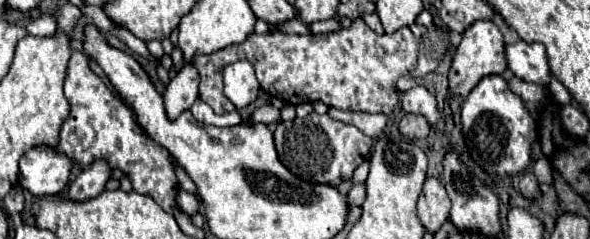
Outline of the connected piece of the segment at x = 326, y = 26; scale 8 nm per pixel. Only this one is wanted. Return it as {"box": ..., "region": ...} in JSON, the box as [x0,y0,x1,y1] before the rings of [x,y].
{"box":[309,18,341,34],"region":[[[333,18],[329,19],[327,21],[312,23],[312,24],[310,24],[309,27],[311,29],[311,32],[314,34],[328,33],[328,32],[337,31],[337,30],[341,29],[341,25],[340,25],[339,21],[337,21]]]}

